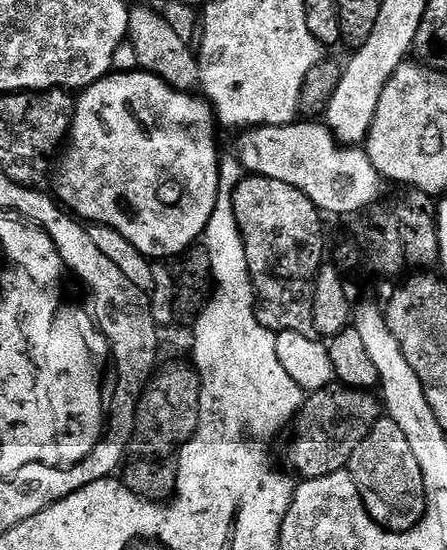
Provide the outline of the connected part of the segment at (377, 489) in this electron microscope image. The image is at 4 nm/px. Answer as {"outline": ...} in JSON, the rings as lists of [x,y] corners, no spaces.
{"outline":[[[382,416],[371,427],[367,439],[355,447],[347,471],[357,485],[359,495],[365,504],[365,510],[371,519],[390,533],[405,533],[414,529],[425,514],[425,488],[423,471],[415,451],[411,451],[409,437],[403,435],[403,427],[392,417]]]}

